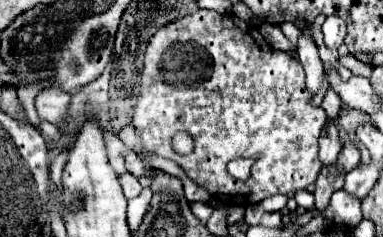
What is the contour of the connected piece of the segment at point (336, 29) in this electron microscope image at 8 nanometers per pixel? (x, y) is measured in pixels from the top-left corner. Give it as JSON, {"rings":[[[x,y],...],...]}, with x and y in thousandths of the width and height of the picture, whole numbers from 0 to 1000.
{"rings":[[[851,72],[846,105],[841,105],[841,139],[846,139],[846,190],[867,215],[877,215],[903,148],[903,105],[888,72]]]}

